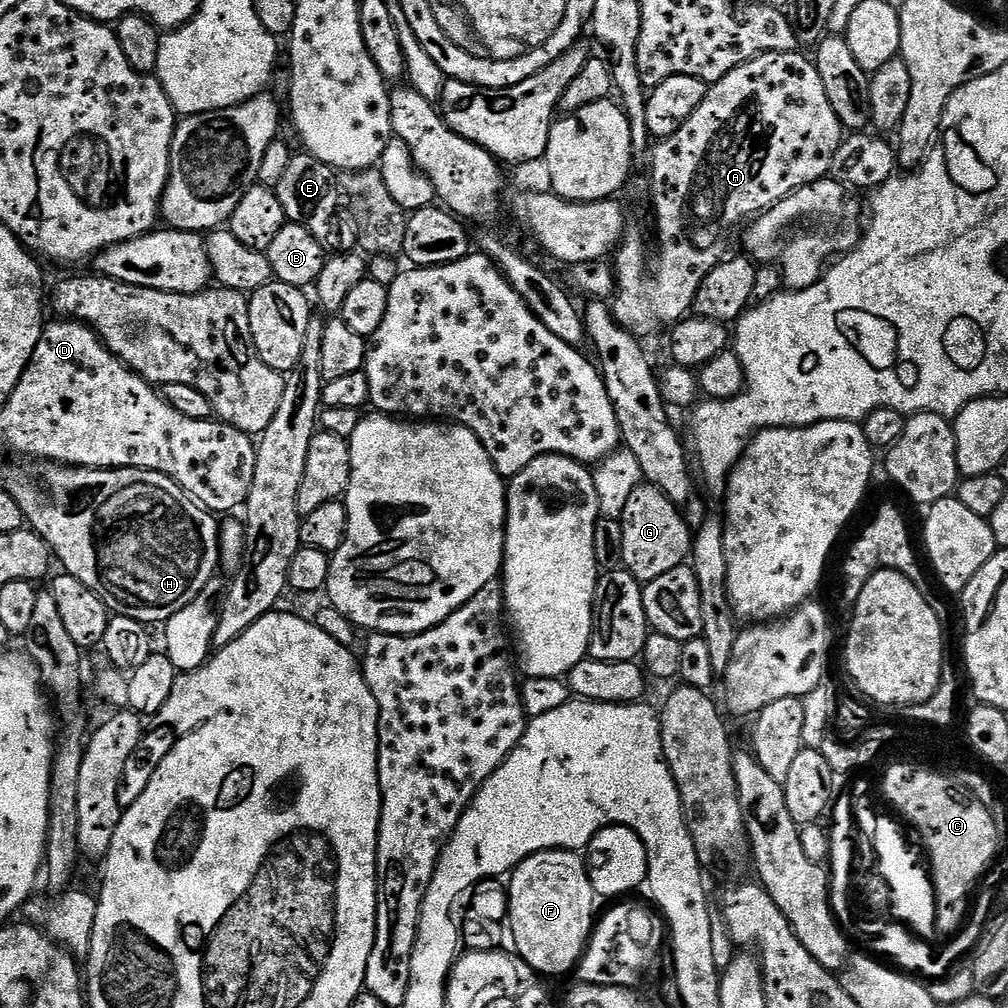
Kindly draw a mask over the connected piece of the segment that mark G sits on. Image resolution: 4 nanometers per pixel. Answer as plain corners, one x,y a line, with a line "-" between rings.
640,483
624,503
624,512
618,519
622,526
623,567
635,580
662,578
662,574
670,574
670,570
681,567
693,555
694,532
688,529
685,513
654,484

